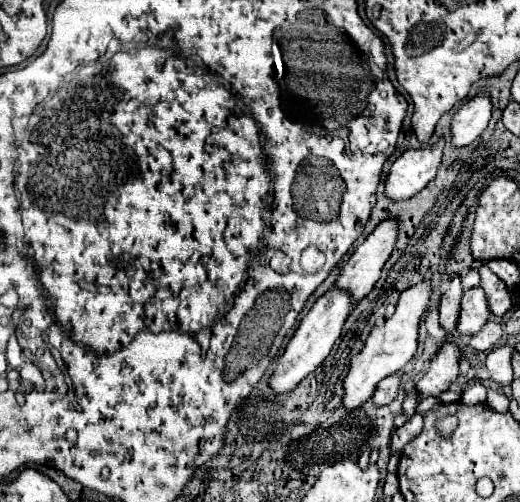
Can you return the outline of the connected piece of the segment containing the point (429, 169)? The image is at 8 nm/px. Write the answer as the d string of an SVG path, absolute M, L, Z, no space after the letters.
M439 139L439 143L427 147L403 151L385 179L385 197L391 201L405 201L419 193L435 177L443 147L445 141Z

